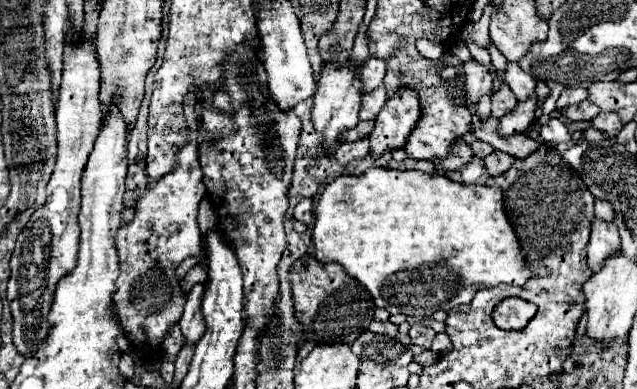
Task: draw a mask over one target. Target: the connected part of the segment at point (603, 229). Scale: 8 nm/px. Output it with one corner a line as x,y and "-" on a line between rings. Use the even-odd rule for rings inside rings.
594,216
592,234
588,242
588,266
592,272
602,268
604,258
616,254
620,250
620,234
614,222
606,222

